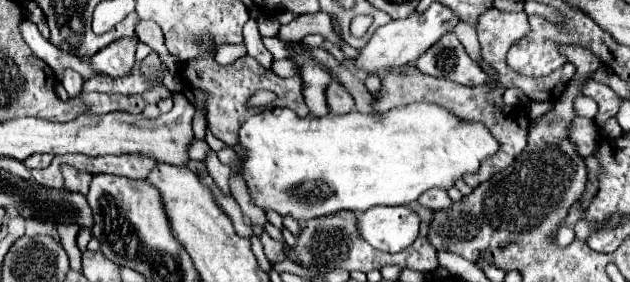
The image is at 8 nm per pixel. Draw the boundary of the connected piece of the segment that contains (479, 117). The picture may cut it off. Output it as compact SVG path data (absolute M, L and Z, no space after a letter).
M414 70L414 74L410 78L394 80L392 86L386 88L386 94L388 96L384 96L384 88L382 88L382 96L376 100L376 108L382 110L382 112L394 110L398 106L408 106L408 104L414 104L414 102L430 102L430 104L438 104L438 106L450 110L450 114L454 114L456 118L460 118L464 122L482 122L492 132L492 136L498 140L500 148L494 156L490 156L482 162L478 172L464 174L464 182L472 188L476 188L478 184L488 180L498 170L504 170L506 166L510 166L510 162L514 162L514 158L526 146L526 128L522 128L522 124L514 116L504 114L504 102L502 102L504 86L500 82L490 82L490 84L468 88L468 86L462 86L462 84L456 84L456 82L448 82L446 78L438 80L438 78L430 78L430 76L422 74L420 70Z

